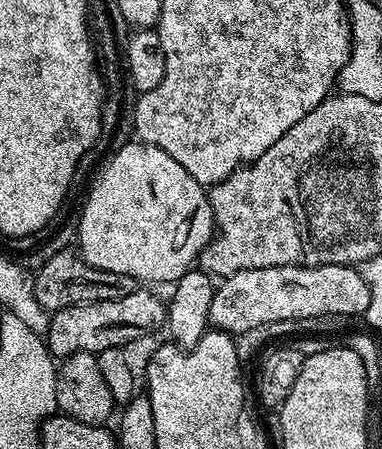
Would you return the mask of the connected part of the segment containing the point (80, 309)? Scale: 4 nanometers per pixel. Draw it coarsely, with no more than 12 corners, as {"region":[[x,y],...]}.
{"region":[[137,289],[51,312],[49,353],[127,348],[166,323],[166,303]]}

